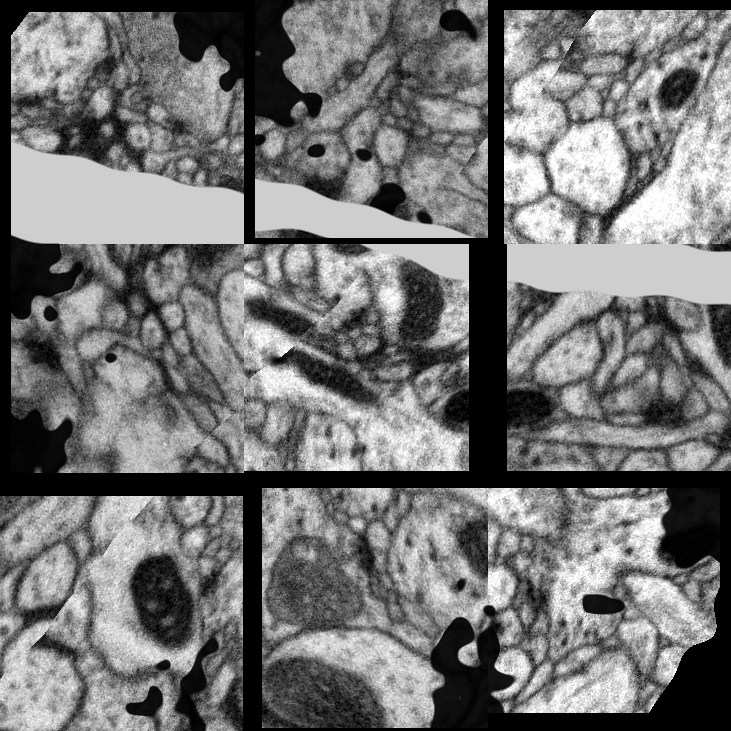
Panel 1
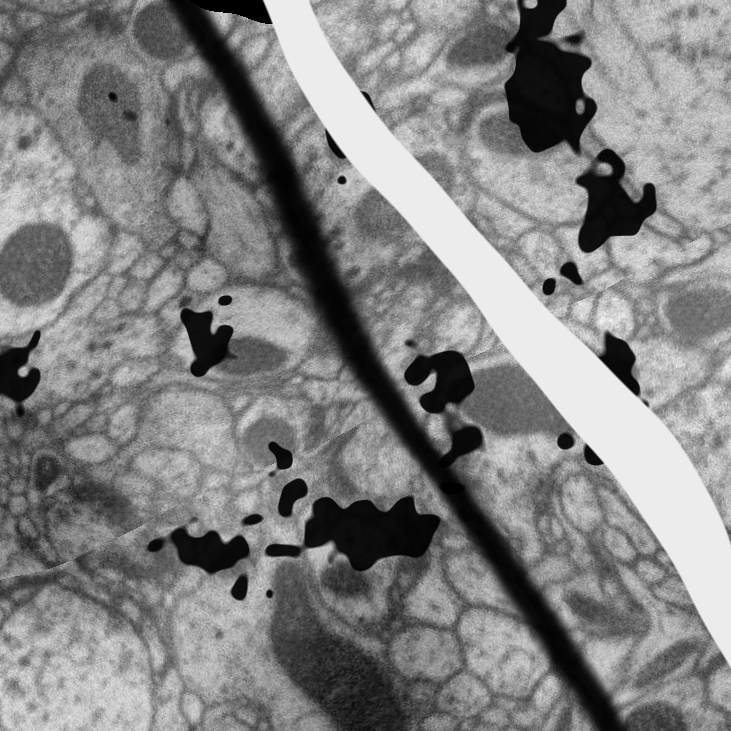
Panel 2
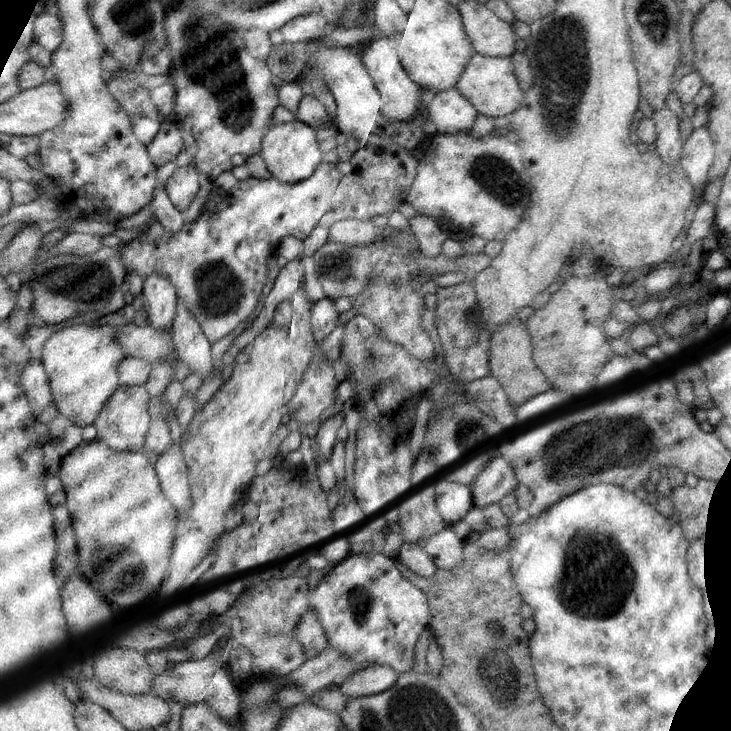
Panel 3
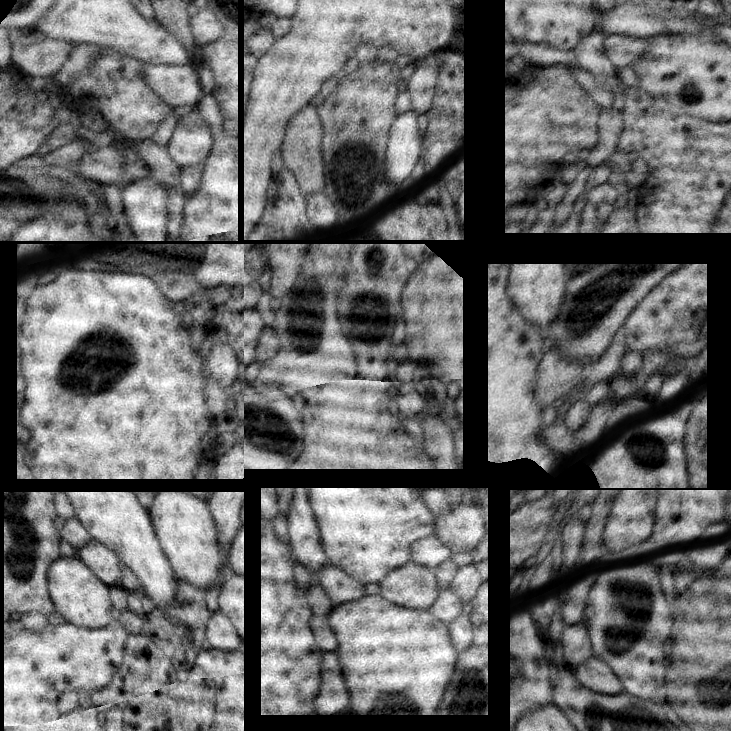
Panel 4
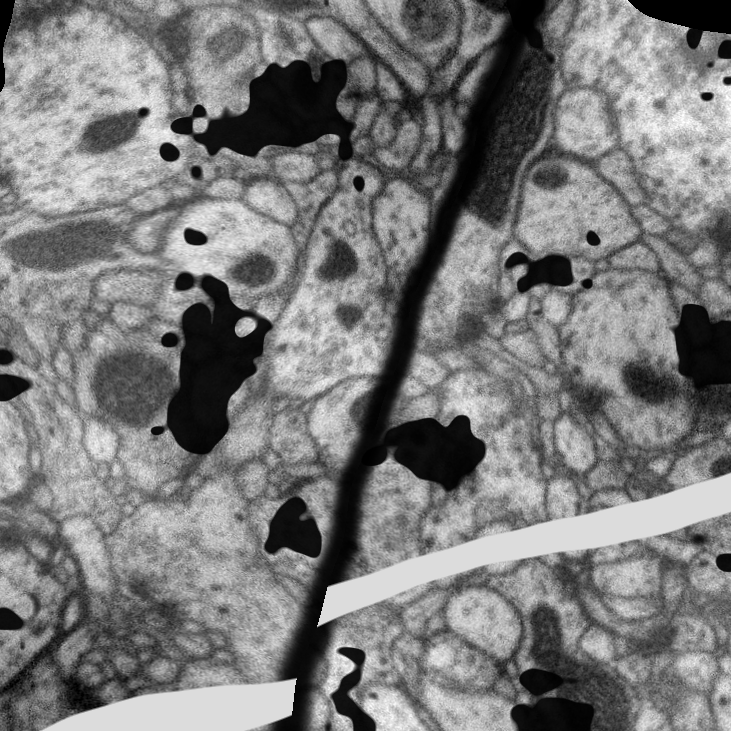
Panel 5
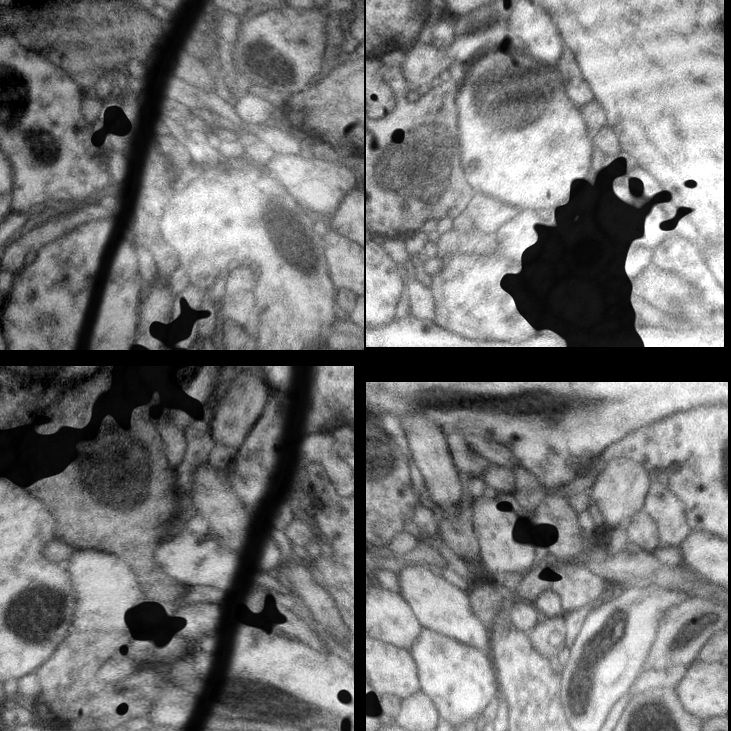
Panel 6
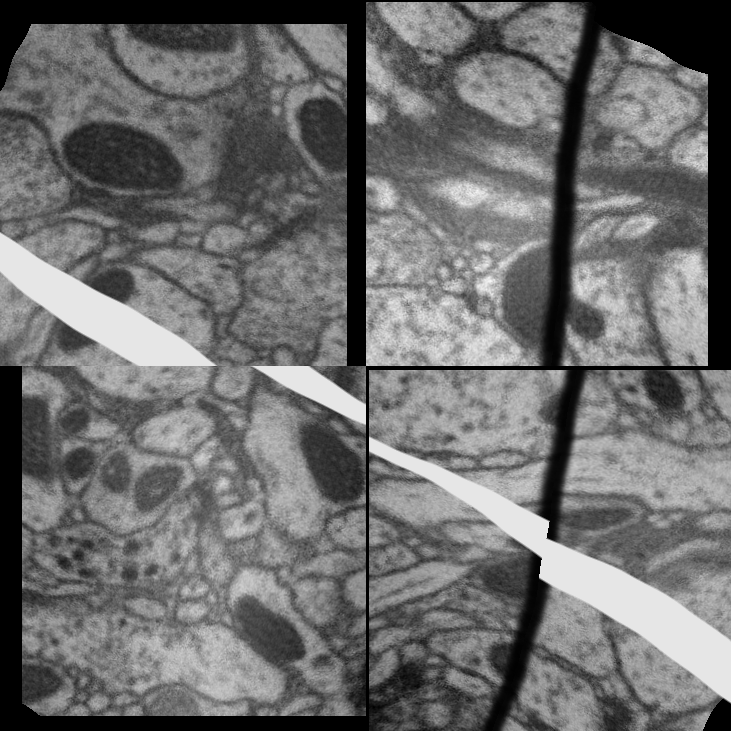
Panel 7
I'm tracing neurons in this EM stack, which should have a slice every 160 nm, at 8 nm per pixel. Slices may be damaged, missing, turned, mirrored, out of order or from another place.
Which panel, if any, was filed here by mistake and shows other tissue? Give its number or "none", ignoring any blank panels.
7

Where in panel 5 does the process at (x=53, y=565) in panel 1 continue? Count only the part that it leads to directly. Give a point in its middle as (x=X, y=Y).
(x=338, y=43)

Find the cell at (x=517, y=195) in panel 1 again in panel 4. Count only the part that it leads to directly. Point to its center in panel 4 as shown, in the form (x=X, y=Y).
(x=221, y=632)

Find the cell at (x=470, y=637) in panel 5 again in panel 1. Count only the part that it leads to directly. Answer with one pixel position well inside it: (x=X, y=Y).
(x=580, y=352)

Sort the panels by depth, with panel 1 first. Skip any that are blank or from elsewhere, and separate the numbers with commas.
1, 6, 2, 3, 4, 5

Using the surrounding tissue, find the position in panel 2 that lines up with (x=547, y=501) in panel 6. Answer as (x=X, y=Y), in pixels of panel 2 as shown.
(x=517, y=504)

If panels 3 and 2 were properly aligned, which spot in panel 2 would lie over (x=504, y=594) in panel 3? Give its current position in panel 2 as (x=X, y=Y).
(x=122, y=200)

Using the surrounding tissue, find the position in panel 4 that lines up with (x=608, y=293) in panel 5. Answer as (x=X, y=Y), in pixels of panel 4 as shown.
(x=378, y=553)

